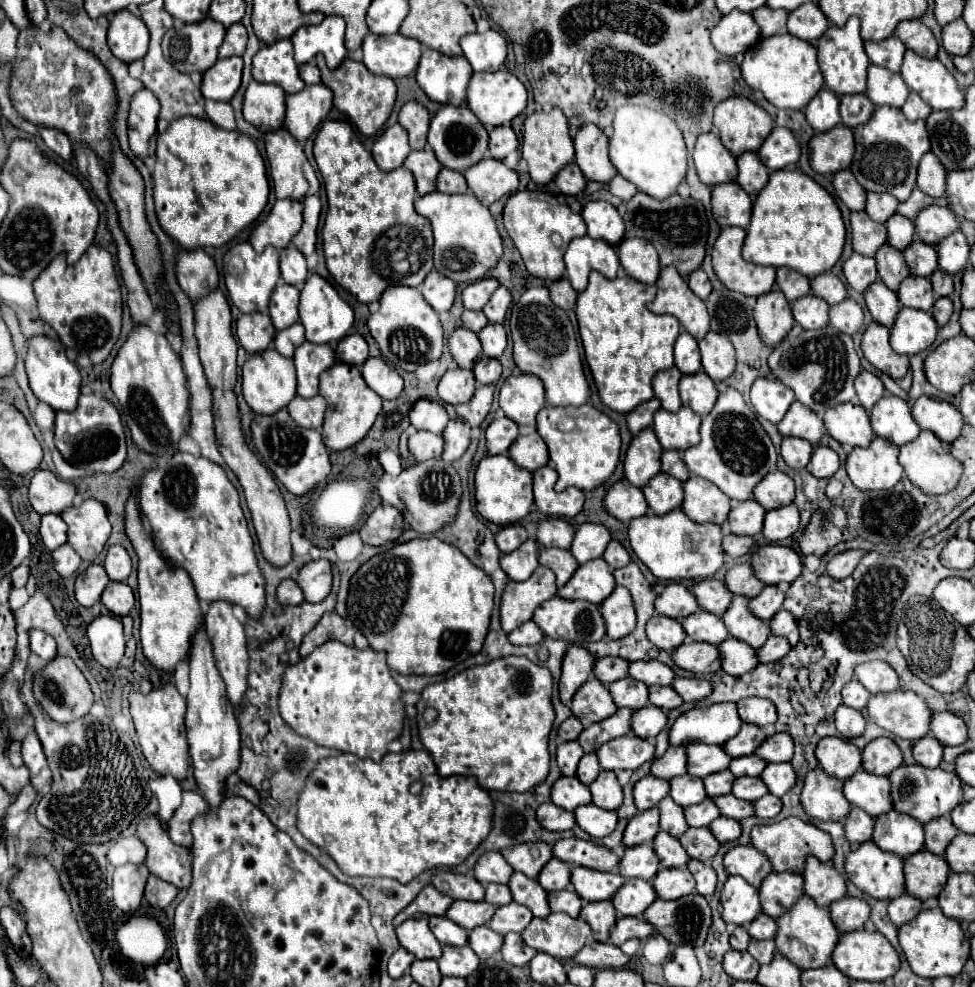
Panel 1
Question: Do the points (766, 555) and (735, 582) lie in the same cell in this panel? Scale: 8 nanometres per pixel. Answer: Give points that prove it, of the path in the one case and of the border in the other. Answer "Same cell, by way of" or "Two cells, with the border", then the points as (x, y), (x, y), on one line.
Two cells, with the border (747, 560), (750, 562), (750, 565), (752, 566), (753, 574), (762, 583), (764, 583), (765, 586)

